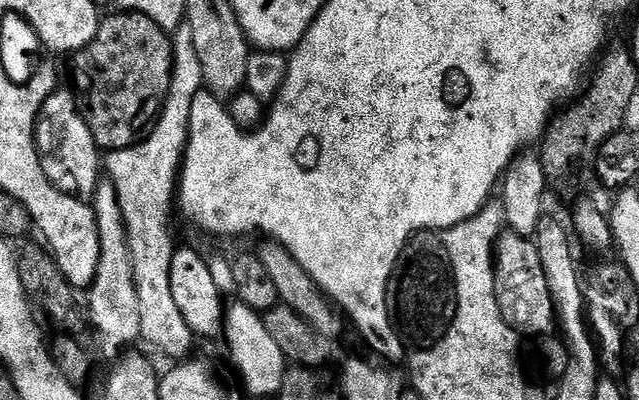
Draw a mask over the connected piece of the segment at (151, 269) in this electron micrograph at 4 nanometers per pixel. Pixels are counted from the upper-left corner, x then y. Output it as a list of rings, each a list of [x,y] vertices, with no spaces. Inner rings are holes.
[[[188,26],[177,29],[172,37],[173,42],[173,73],[171,74],[171,90],[167,94],[167,102],[163,106],[161,116],[149,131],[144,140],[124,148],[118,152],[108,153],[103,160],[103,168],[107,173],[108,183],[115,186],[119,194],[119,206],[123,210],[125,229],[129,239],[129,253],[133,263],[135,282],[139,290],[139,306],[141,307],[141,334],[150,340],[157,348],[165,348],[173,358],[185,358],[193,348],[194,332],[187,324],[187,318],[179,314],[179,306],[175,306],[175,298],[171,298],[171,258],[175,251],[173,232],[169,229],[169,219],[175,216],[175,197],[179,192],[179,177],[181,175],[181,161],[185,159],[185,147],[189,145],[189,119],[191,118],[191,102],[203,90],[203,66],[199,66],[199,53],[195,50],[193,31]]]

